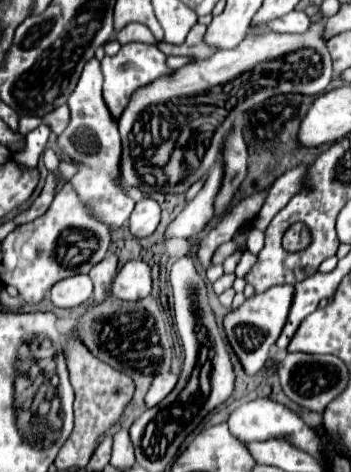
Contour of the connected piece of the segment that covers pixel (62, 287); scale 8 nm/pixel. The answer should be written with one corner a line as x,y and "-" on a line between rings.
75,275
57,281
49,291
49,299
57,307
79,307
85,301
89,301
91,293
93,293
93,283
89,275

